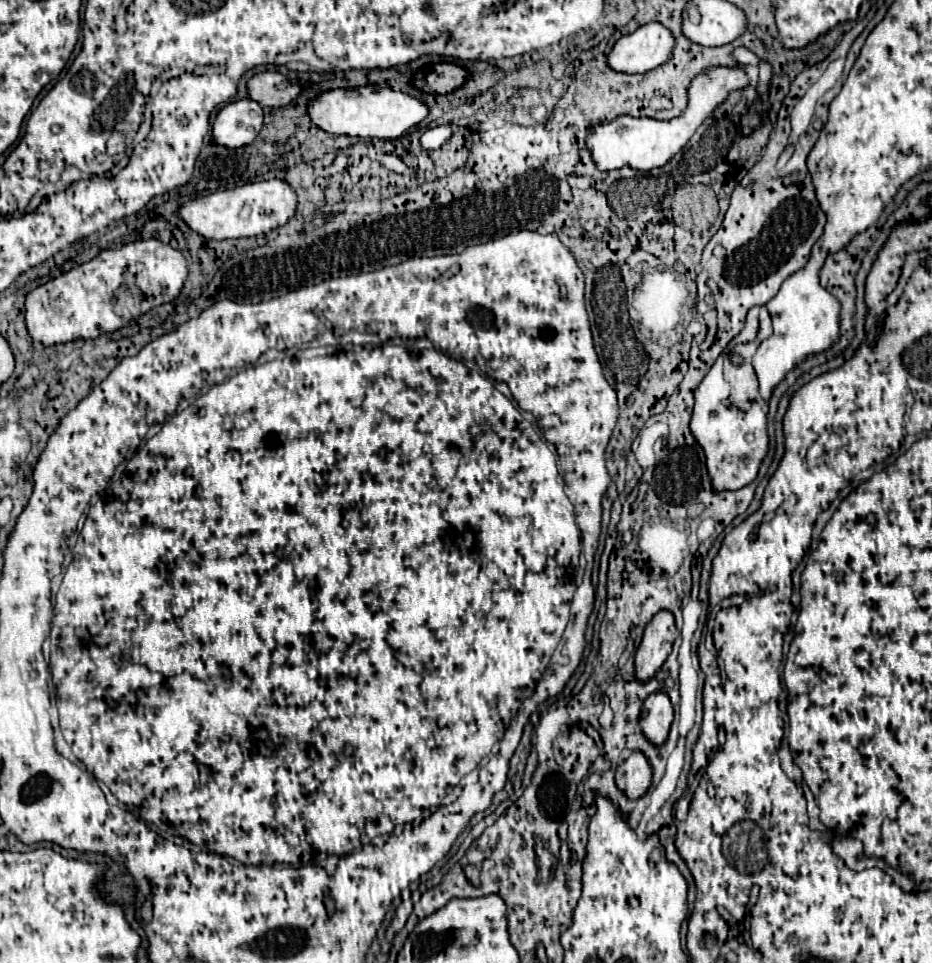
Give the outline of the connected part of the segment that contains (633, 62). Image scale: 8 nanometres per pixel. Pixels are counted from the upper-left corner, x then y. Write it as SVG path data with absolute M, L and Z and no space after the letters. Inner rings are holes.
M646 23L638 27L634 33L628 33L616 41L612 53L608 55L608 65L614 71L622 71L622 73L646 73L672 59L674 43L676 39L668 27L664 27L662 23Z

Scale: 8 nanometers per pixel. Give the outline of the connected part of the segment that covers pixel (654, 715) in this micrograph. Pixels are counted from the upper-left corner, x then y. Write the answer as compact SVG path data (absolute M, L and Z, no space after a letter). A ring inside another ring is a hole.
M664 691L650 693L640 713L640 727L648 737L648 741L652 741L654 745L662 745L668 737L672 717L674 717L674 709L668 695Z

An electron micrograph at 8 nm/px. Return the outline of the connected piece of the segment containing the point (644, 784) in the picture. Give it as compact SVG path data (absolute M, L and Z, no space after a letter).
M632 751L616 769L616 785L630 797L640 799L652 783L652 767L642 751Z

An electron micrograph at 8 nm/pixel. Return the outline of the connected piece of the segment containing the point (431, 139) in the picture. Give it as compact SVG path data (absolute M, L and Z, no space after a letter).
M454 123L440 125L438 129L428 129L422 137L426 149L440 149L454 135Z

